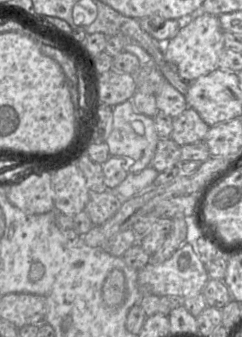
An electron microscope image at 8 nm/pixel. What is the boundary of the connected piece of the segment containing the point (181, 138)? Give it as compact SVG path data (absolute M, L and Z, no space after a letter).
M188 107L182 114L174 118L170 138L178 145L184 146L203 141L209 129L210 126L198 112Z

